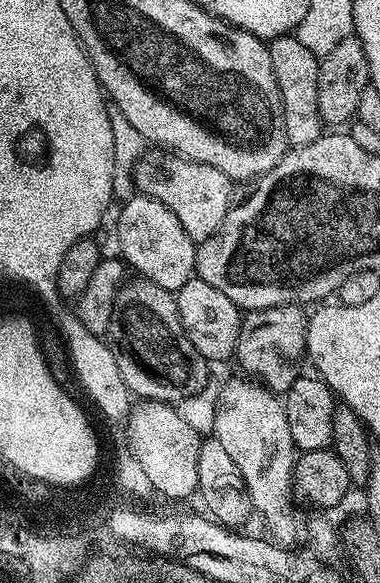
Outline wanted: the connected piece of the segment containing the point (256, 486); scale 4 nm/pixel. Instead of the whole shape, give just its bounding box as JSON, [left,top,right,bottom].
[212,376,298,547]

